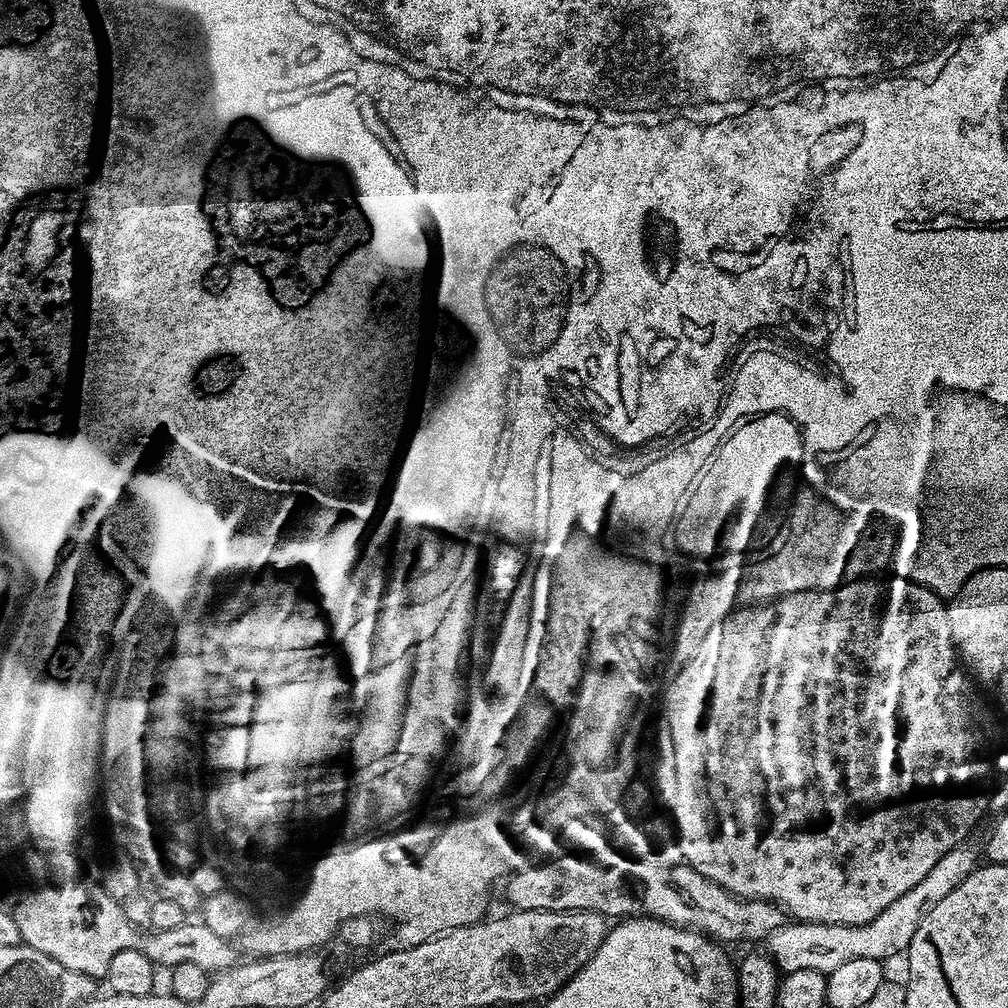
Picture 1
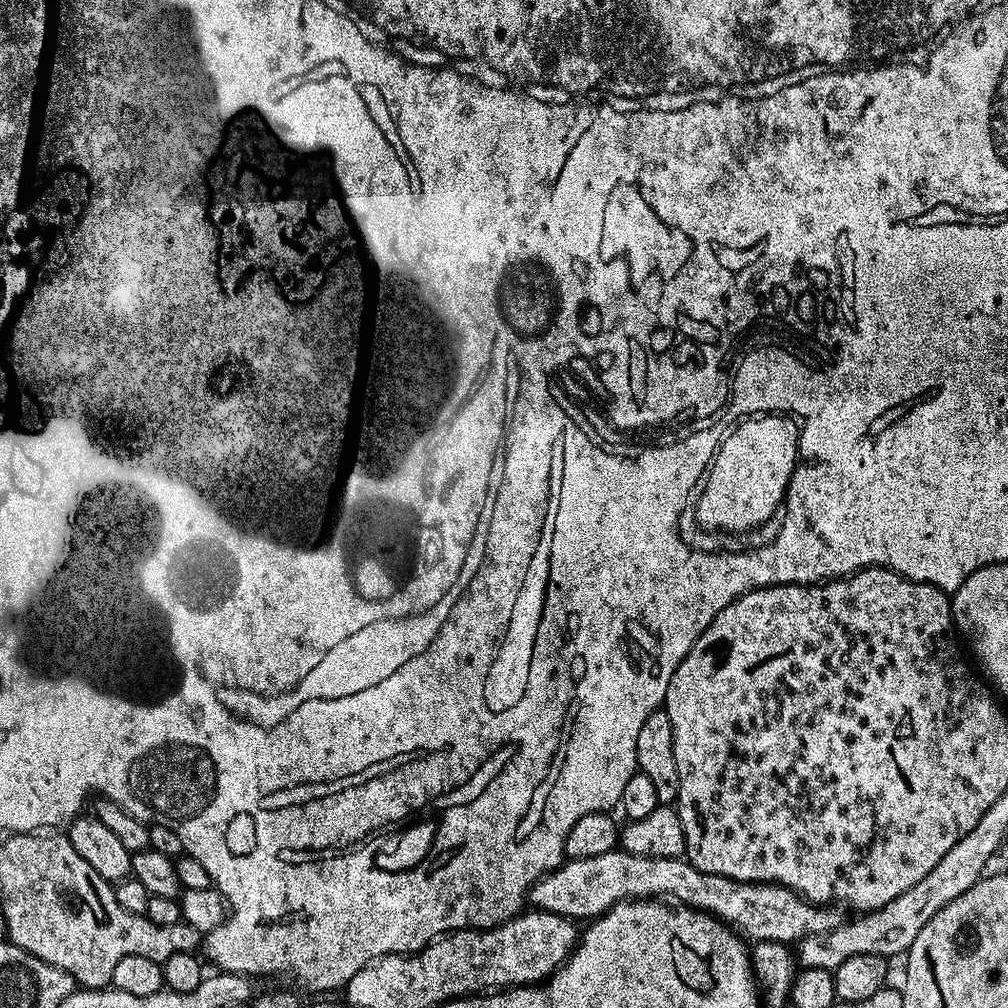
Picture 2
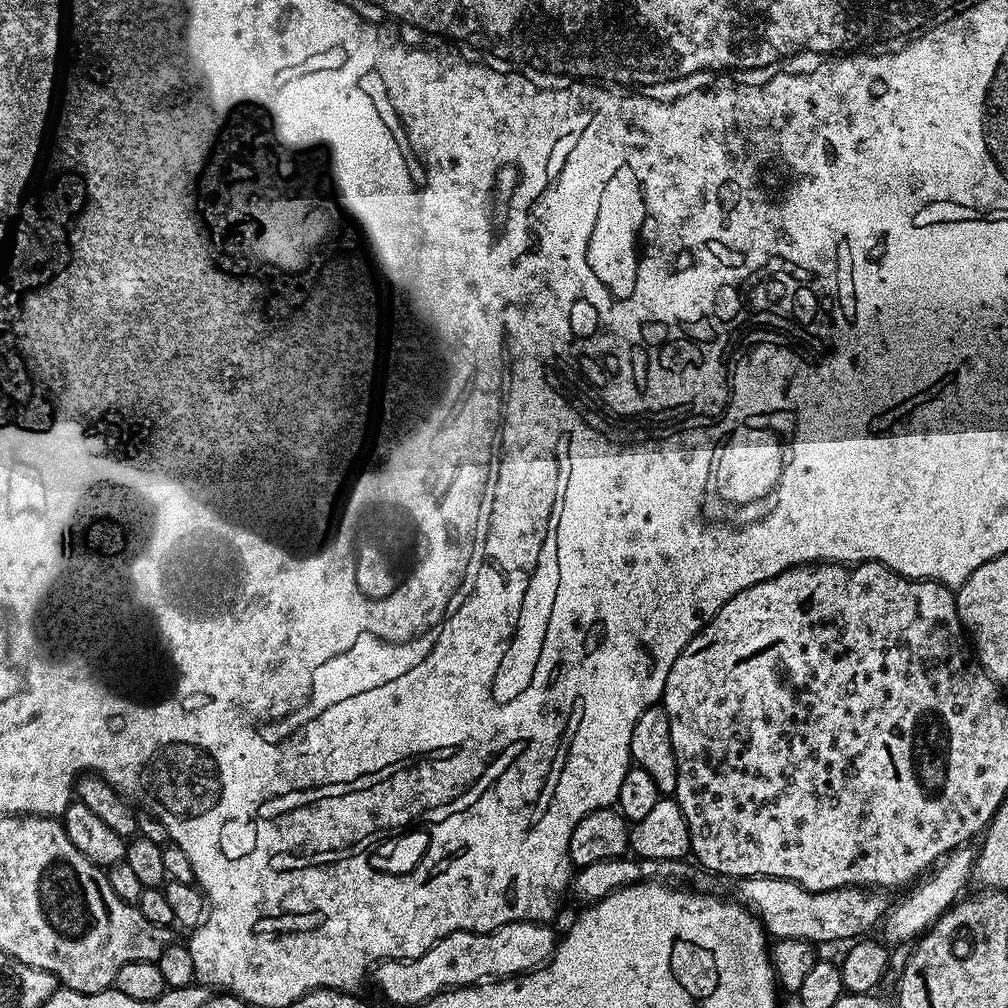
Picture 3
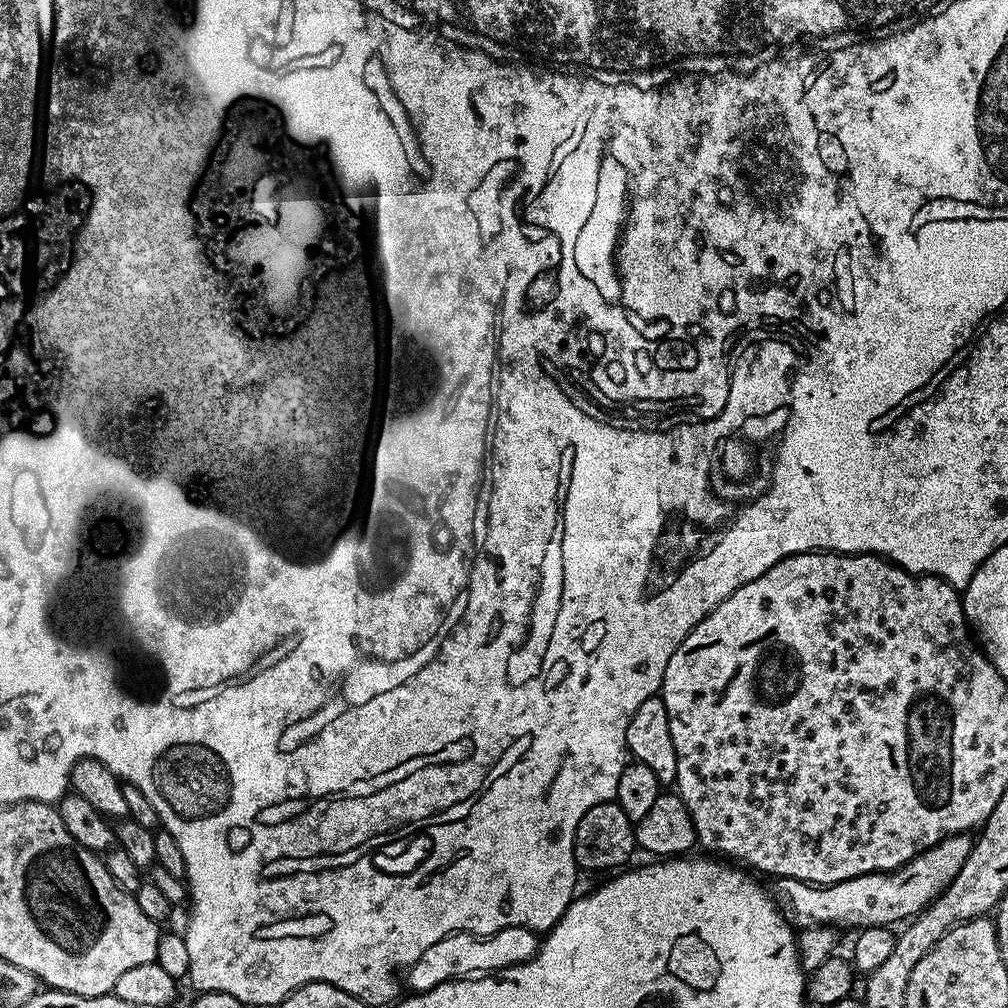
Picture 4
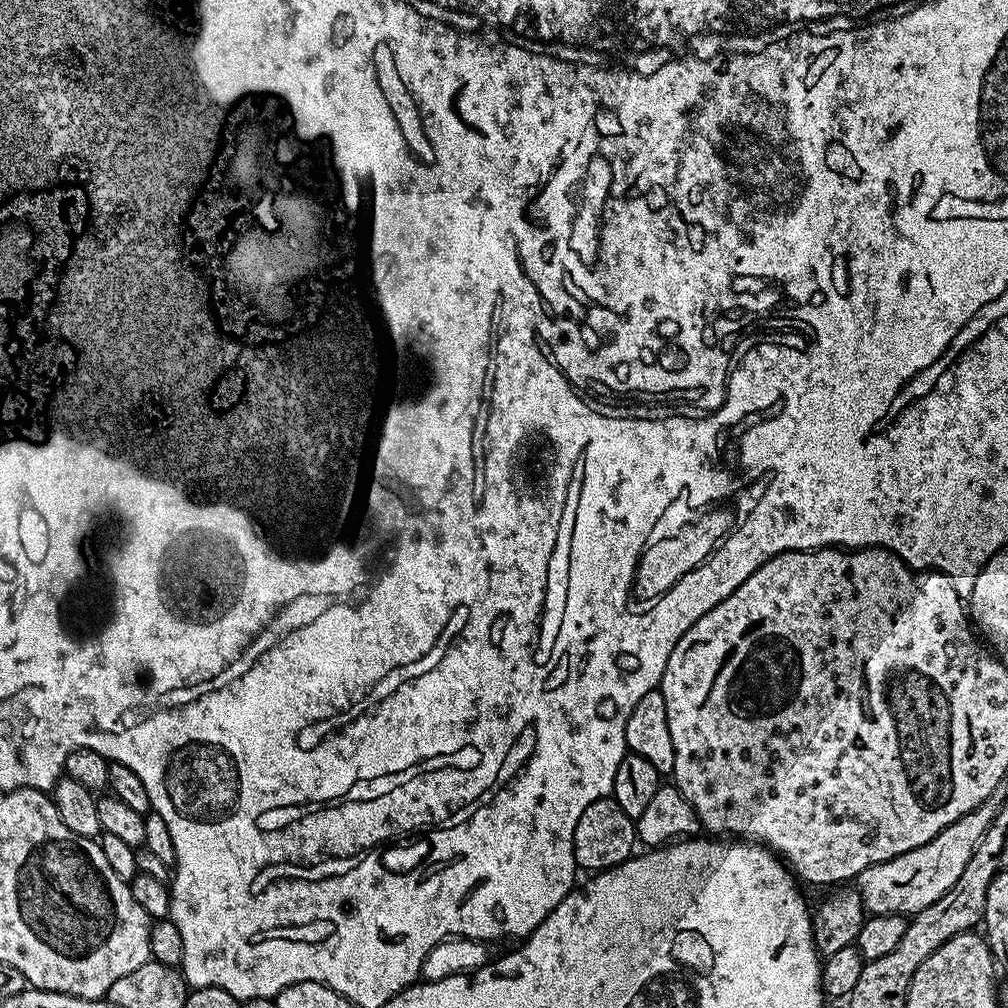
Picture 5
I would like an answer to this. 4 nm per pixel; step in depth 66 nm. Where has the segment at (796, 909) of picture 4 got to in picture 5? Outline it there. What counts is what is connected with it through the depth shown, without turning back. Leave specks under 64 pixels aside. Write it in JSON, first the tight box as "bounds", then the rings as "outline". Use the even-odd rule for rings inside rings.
{"bounds":[854,790,1005,918],"outline":[[[997,790],[973,812],[958,818],[958,822],[946,826],[946,830],[930,838],[926,846],[918,846],[886,862],[866,866],[866,870],[862,870],[862,874],[858,874],[854,881],[855,891],[860,893],[865,913],[873,916],[911,918],[916,913],[926,910],[926,906],[934,906],[934,902],[938,902],[938,898],[942,898],[942,894],[946,894],[946,890],[950,890],[950,886],[958,882],[962,870],[966,870],[966,862],[970,862],[974,850],[982,842],[1005,798],[1005,793]]]}

